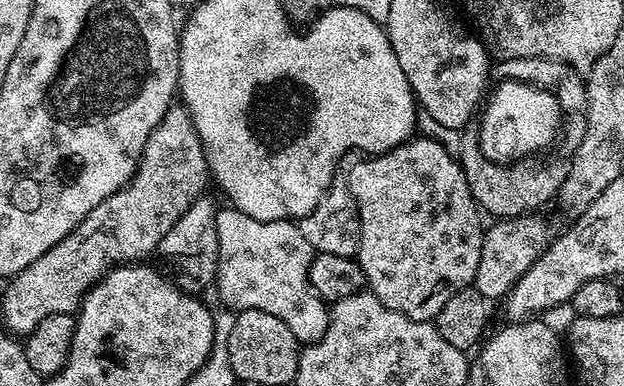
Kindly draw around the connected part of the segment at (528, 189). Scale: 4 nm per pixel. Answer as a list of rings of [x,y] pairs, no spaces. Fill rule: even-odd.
[[[476,121],[467,123],[462,127],[458,138],[457,158],[463,168],[464,176],[467,177],[468,187],[471,188],[472,196],[476,201],[480,200],[481,194],[489,194],[489,202],[483,202],[479,208],[488,215],[493,214],[492,217],[521,217],[523,214],[538,211],[539,206],[549,200],[551,202],[556,197],[567,176],[569,164],[564,159],[545,162],[521,160],[504,171],[505,186],[489,186],[489,182],[481,182],[486,158],[480,147],[478,123]],[[469,130],[475,131],[473,134],[469,134]],[[469,146],[473,146],[473,150],[469,150]]]

